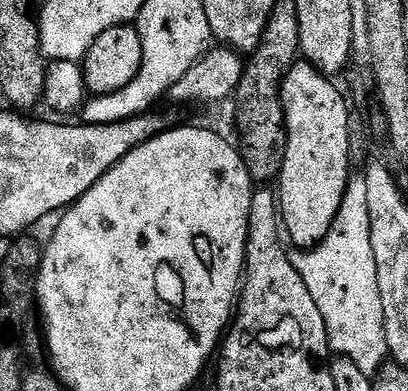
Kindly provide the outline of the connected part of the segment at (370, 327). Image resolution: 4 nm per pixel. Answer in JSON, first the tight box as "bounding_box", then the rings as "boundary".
{"bounding_box":[290,174,385,346],"boundary":[[[362,174],[352,175],[345,198],[341,202],[341,210],[331,223],[329,234],[320,244],[306,250],[295,250],[290,253],[293,266],[301,274],[305,286],[309,286],[309,294],[313,294],[313,302],[321,305],[325,315],[327,341],[332,346],[343,344],[363,344],[372,336],[377,342],[385,341],[385,310],[381,306],[381,290],[377,286],[377,258],[373,254],[371,241],[371,219],[369,218],[369,197],[365,194],[365,178]]]}

